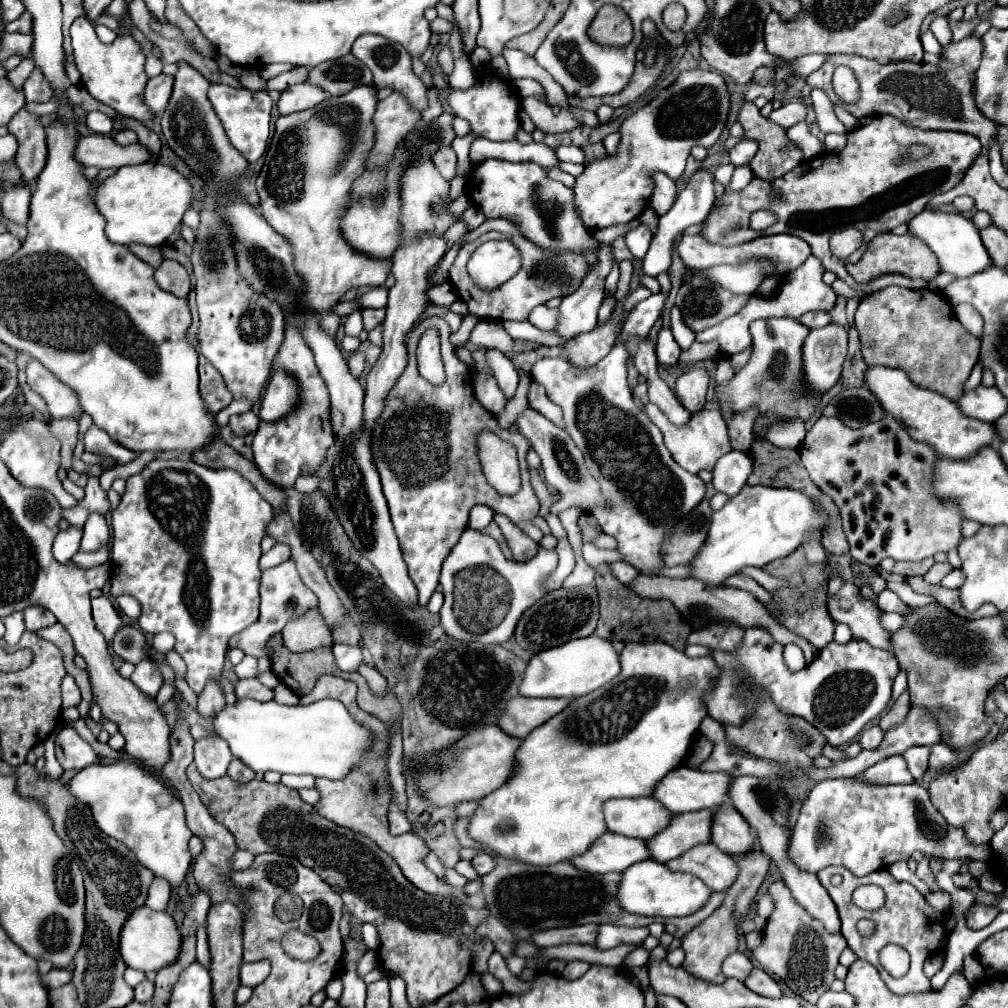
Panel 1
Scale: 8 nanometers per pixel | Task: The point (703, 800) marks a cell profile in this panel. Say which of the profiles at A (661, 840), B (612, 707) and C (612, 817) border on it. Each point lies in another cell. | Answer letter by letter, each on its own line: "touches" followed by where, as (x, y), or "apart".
A: touches (692, 811)
B: touches (663, 776)
C: touches (662, 805)

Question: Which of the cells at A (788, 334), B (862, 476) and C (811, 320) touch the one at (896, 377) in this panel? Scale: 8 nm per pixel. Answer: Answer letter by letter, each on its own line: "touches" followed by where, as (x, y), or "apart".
A: apart
B: touches (910, 435)
C: apart

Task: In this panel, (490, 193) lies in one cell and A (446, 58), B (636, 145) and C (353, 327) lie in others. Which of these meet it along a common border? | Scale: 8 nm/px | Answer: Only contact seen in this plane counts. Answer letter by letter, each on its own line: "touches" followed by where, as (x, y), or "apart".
A: apart
B: touches (580, 212)
C: apart

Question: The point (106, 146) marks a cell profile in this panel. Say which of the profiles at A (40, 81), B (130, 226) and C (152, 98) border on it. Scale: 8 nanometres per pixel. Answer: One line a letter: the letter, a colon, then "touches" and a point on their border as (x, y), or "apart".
A: apart
B: touches (135, 164)
C: apart

